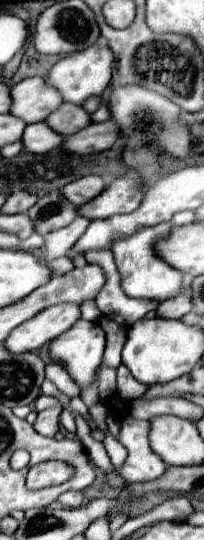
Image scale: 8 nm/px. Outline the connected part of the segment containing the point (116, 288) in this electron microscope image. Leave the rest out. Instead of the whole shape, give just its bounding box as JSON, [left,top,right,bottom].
[84,250,156,328]

